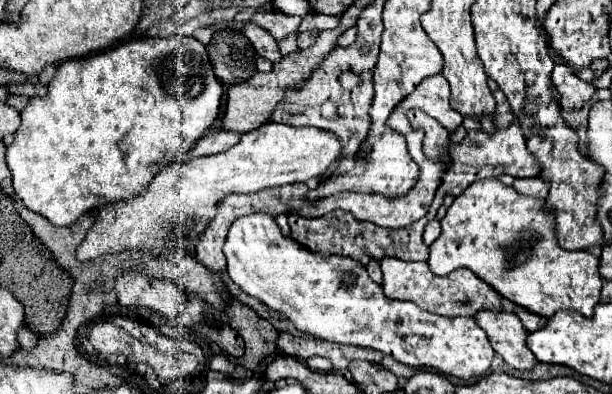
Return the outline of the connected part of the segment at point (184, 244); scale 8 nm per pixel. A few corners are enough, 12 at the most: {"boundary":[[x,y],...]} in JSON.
{"boundary":[[277,122],[105,204],[77,260],[193,254],[229,192],[323,176],[329,130]]}

